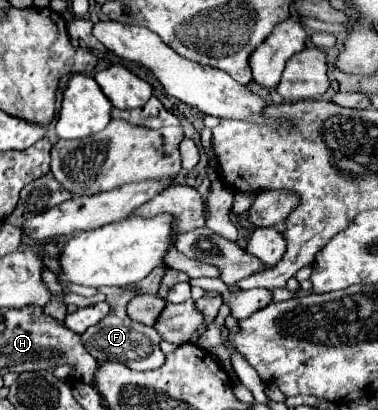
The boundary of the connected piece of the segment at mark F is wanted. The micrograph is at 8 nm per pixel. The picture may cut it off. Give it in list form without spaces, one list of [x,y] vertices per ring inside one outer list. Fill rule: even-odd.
[[[69,284],[66,287],[68,292],[76,293],[84,297],[91,297],[92,295],[100,292],[106,294],[106,302],[110,302],[110,314],[90,326],[84,334],[82,334],[82,342],[84,342],[84,348],[98,360],[112,360],[112,358],[118,358],[120,362],[124,364],[134,364],[136,370],[156,370],[164,364],[164,352],[160,350],[160,334],[150,328],[150,326],[142,326],[140,322],[134,322],[128,318],[126,314],[126,302],[134,298],[134,290],[128,290],[128,288],[122,287],[100,287],[90,288],[77,284]]]

